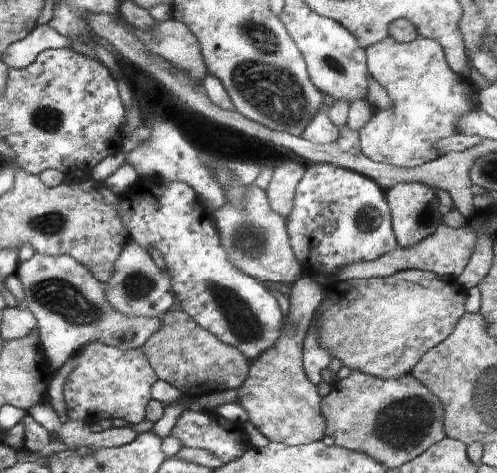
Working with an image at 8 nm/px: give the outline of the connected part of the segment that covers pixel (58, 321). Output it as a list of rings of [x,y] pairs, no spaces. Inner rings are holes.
[[[36,252],[29,260],[18,263],[15,274],[24,288],[25,306],[39,320],[40,342],[52,371],[58,371],[80,347],[92,341],[101,340],[122,349],[141,349],[160,330],[162,315],[148,320],[116,312],[108,301],[105,284],[75,257]]]

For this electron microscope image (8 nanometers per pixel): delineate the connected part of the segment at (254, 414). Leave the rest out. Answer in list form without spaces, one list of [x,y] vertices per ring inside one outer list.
[[[303,275],[288,289],[285,304],[284,328],[280,340],[264,352],[258,360],[249,363],[248,378],[238,389],[238,403],[248,412],[248,421],[270,442],[288,446],[322,441],[327,435],[327,423],[320,408],[322,397],[318,386],[312,384],[303,368],[303,342],[310,328],[312,316],[326,298],[322,282]]]

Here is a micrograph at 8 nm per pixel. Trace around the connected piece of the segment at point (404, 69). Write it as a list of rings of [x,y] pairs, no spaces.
[[[418,35],[412,42],[397,43],[382,40],[374,46],[365,47],[368,72],[386,90],[393,102],[390,109],[374,108],[370,120],[359,130],[361,153],[377,163],[389,164],[398,168],[414,168],[433,161],[442,154],[434,150],[434,144],[442,138],[456,134],[456,118],[468,110],[470,102],[479,102],[478,94],[465,78],[457,75],[447,63],[445,50],[438,40]]]

